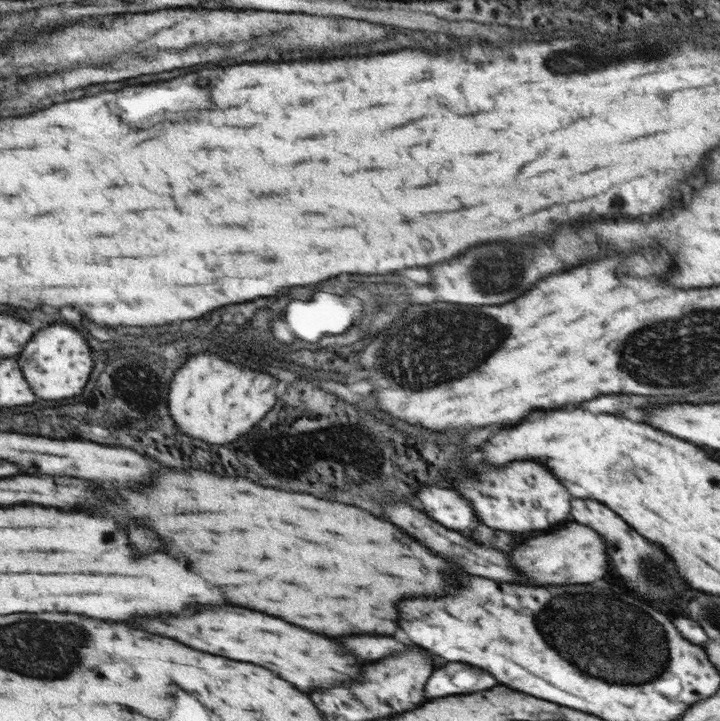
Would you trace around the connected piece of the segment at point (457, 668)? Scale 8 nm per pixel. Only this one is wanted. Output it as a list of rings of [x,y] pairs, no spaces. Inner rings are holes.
[[[447,662],[441,670],[433,670],[433,678],[429,678],[429,698],[477,692],[491,688],[493,684],[495,680],[475,666]]]

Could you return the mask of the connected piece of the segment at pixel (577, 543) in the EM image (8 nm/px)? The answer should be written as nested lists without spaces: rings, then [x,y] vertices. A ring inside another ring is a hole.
[[[571,520],[565,528],[559,528],[551,534],[531,538],[517,548],[511,550],[511,560],[525,576],[529,576],[529,584],[543,586],[547,584],[583,584],[593,582],[605,576],[609,570],[607,544],[596,530],[589,526],[581,526],[580,523]]]

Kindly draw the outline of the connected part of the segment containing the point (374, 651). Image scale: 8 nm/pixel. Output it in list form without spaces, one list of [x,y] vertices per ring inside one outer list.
[[[345,636],[341,642],[361,660],[377,660],[387,656],[389,652],[403,650],[403,644],[395,642],[389,636]]]

